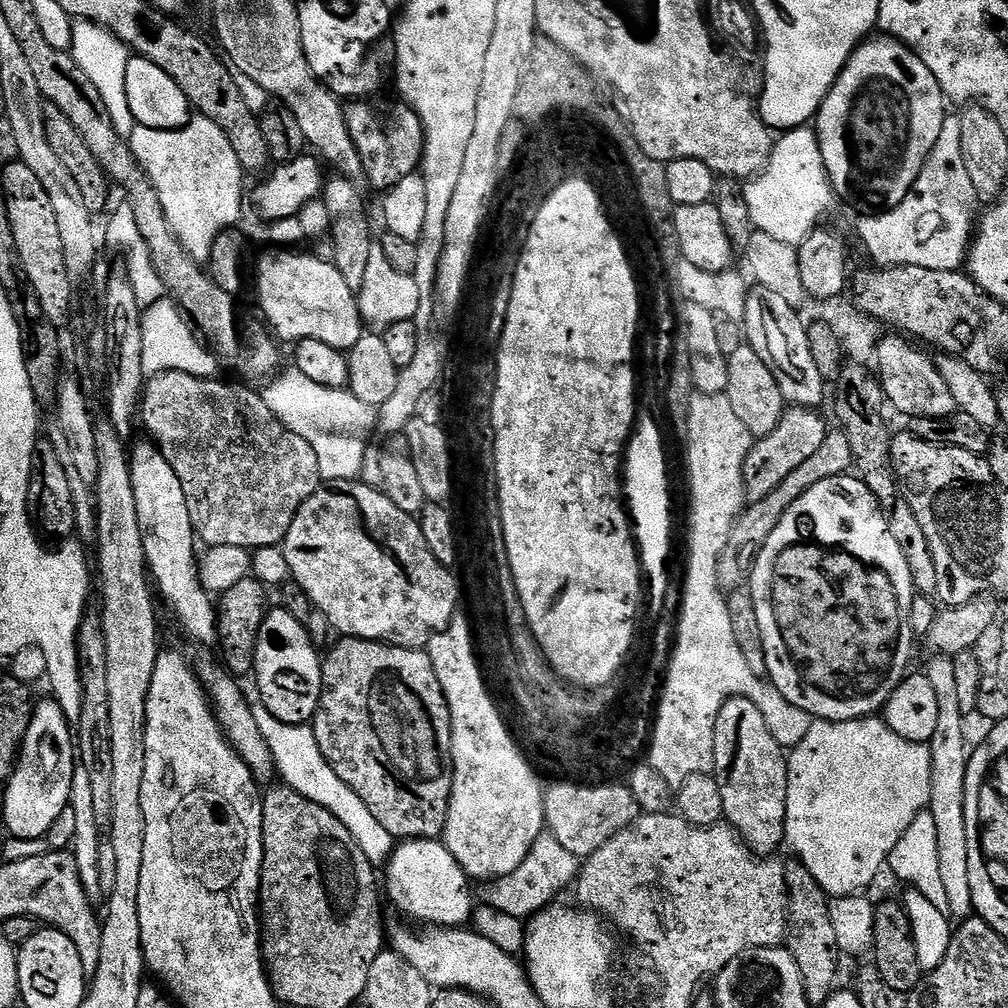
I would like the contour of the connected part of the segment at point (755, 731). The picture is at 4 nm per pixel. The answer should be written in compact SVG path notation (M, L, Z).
M737 698L729 700L722 713L722 740L728 743L728 752L732 755L732 769L728 777L723 777L724 815L745 844L757 854L772 854L780 843L785 843L790 828L790 793L792 778L790 775L790 756L785 748L776 741L762 710L752 700Z

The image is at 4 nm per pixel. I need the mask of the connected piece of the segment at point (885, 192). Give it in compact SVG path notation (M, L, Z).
M887 34L881 37L881 40L869 39L857 48L831 95L820 108L818 117L818 134L835 191L840 194L852 192L853 198L861 200L868 210L899 208L917 191L924 167L949 127L950 101L938 78L930 74L930 66L926 66L919 54L901 40Z

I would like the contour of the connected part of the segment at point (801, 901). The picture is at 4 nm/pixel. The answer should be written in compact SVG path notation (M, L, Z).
M803 866L797 867L796 873L791 873L790 888L794 893L794 955L804 975L804 983L808 985L809 1000L813 1005L823 1006L832 997L832 993L837 991L836 971L840 968L840 956L842 957L830 897Z

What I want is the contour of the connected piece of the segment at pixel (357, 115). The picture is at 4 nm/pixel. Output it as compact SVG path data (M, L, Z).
M352 102L345 107L344 117L348 122L348 129L354 138L358 152L362 154L364 171L367 183L383 190L396 190L412 171L421 167L424 159L424 125L418 114L409 104L395 102L396 104L372 104L376 102Z

